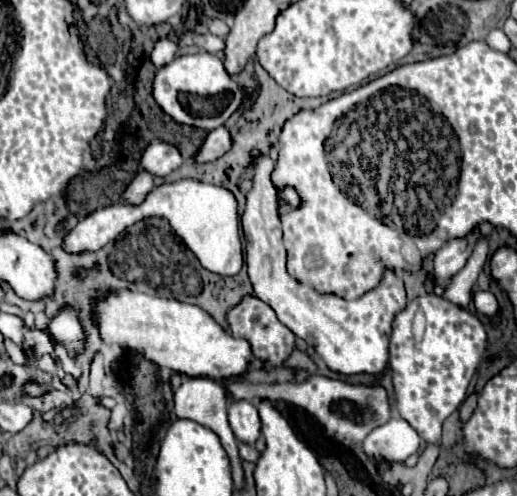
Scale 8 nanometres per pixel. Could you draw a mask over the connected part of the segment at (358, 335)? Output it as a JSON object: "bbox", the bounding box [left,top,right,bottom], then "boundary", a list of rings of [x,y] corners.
{"bbox":[241,158,405,376],"boundary":[[[259,158],[259,162],[255,160],[255,174],[253,174],[253,190],[247,194],[247,206],[245,206],[245,212],[243,212],[243,216],[241,216],[241,224],[245,226],[243,228],[243,234],[245,234],[245,254],[247,254],[247,266],[249,266],[249,278],[251,278],[251,284],[253,284],[253,290],[255,290],[255,296],[259,298],[259,300],[263,300],[267,306],[271,306],[273,308],[273,312],[277,314],[277,318],[279,318],[279,322],[281,324],[285,324],[297,338],[303,338],[309,346],[313,346],[315,348],[315,352],[317,352],[317,356],[327,364],[327,368],[329,370],[333,370],[333,372],[337,372],[337,374],[345,374],[345,376],[353,376],[353,374],[361,374],[361,372],[365,372],[365,374],[371,374],[371,376],[383,376],[383,372],[385,372],[385,368],[387,368],[387,344],[389,344],[389,336],[391,336],[391,322],[393,322],[393,318],[395,318],[395,314],[405,306],[405,286],[403,286],[403,282],[401,282],[401,278],[395,274],[395,270],[391,270],[391,268],[387,268],[385,270],[385,274],[383,274],[383,278],[381,278],[381,282],[373,288],[373,290],[369,290],[369,292],[365,292],[361,298],[357,298],[357,300],[353,300],[353,302],[347,302],[347,300],[343,300],[343,298],[339,298],[339,296],[335,296],[335,294],[321,294],[321,292],[317,292],[313,286],[301,286],[299,284],[299,280],[295,280],[289,272],[287,272],[287,250],[285,250],[285,246],[283,246],[283,230],[281,230],[281,216],[279,216],[279,206],[281,206],[281,202],[285,202],[285,204],[291,204],[291,206],[299,206],[301,204],[301,198],[299,198],[299,194],[297,194],[297,190],[293,190],[291,186],[281,186],[281,188],[277,188],[275,184],[273,184],[273,180],[271,180],[271,172],[275,170],[275,162],[271,160],[271,158]]]}

